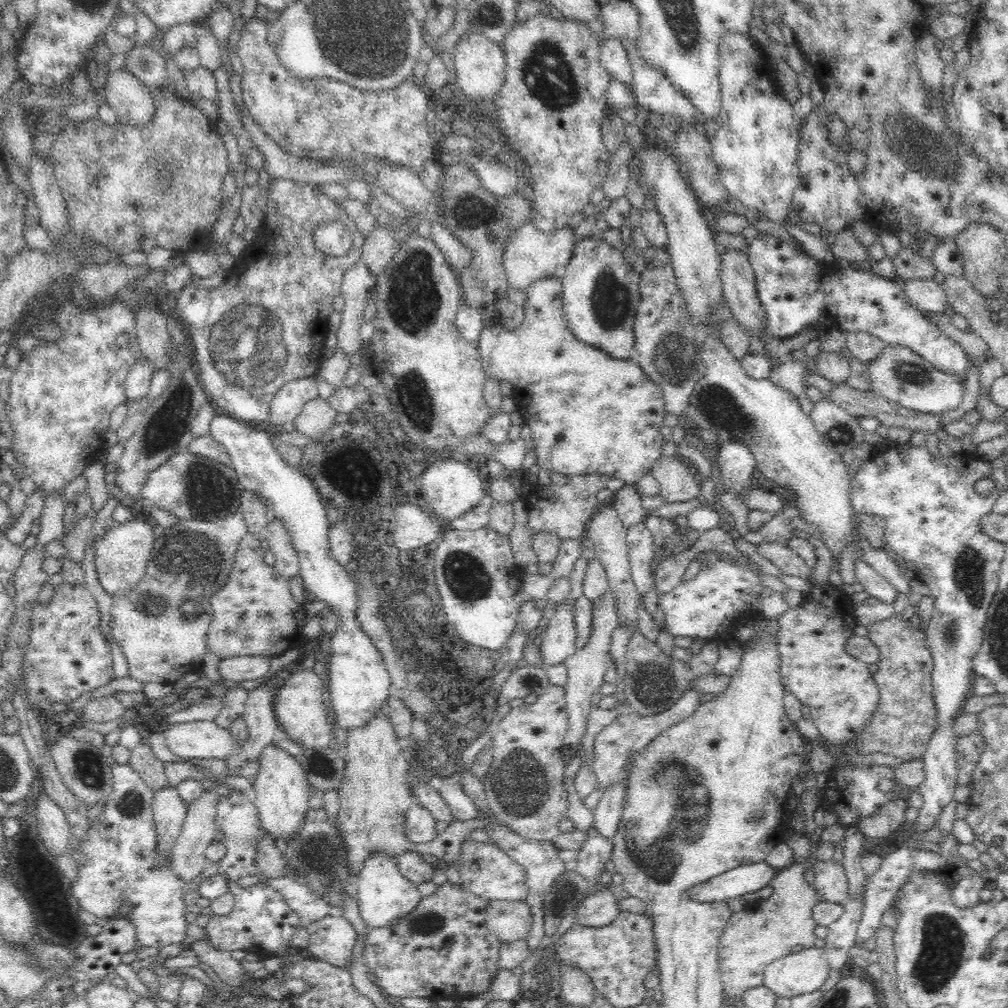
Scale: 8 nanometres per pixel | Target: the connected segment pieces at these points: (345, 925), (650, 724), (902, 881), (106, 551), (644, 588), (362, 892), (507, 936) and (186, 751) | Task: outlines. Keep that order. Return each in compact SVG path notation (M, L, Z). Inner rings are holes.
M330 914L315 922L302 923L308 934L306 955L343 967L353 954L357 933L341 914Z
M685 691L680 698L670 707L661 713L650 716L640 716L636 713L624 715L614 719L604 730L596 734L594 738L593 762L590 764L594 775L597 778L597 784L608 786L616 782L622 776L624 760L640 754L656 736L666 732L672 725L680 724L680 721L686 720L695 713L699 707L699 696L692 691Z
M901 847L894 852L884 855L882 868L880 868L872 878L869 878L865 888L862 915L860 925L858 925L855 941L856 946L864 948L865 943L875 936L879 926L882 924L881 921L883 919L883 915L892 908L892 906L894 906L898 892L902 890L902 886L906 886L906 884L908 884L908 880L910 880L914 874L936 871L944 864L945 862L942 861L942 857L938 856L938 853L934 853L934 851L923 851Z
M133 518L114 526L102 540L95 544L95 565L100 586L109 594L118 594L134 588L144 576L146 567L151 561L154 550L153 526L142 520Z
M643 522L627 530L627 548L632 581L640 594L647 593L655 588L650 564L656 551L652 533L646 531Z
M374 850L364 860L361 872L356 876L357 902L360 915L368 928L388 927L416 909L421 897L415 886L398 869L398 862L383 850Z
M492 902L487 904L485 924L488 933L501 944L514 944L528 938L532 918L528 906L522 902Z
M214 721L167 723L162 735L168 750L186 760L224 759L239 748L228 729L218 727Z

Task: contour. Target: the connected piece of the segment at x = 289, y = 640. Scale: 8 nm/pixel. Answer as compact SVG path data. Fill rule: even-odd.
M248 532L234 556L227 583L212 595L210 603L213 613L207 632L207 650L211 650L221 659L258 655L273 657L306 641L304 609L294 601L289 580L282 577L273 564L266 563L265 554L258 536Z

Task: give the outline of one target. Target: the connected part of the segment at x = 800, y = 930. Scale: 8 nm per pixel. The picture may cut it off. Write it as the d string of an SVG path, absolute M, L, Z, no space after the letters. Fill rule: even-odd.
M795 833L786 842L794 851L794 864L784 870L778 870L770 885L772 894L762 900L758 908L733 912L726 924L717 953L724 995L740 1000L742 992L763 984L763 972L768 964L790 956L796 946L812 949L818 942L814 908L828 901L822 899L816 891L816 886L804 878L806 870L811 869L814 857L814 851L809 844L810 839L806 834Z

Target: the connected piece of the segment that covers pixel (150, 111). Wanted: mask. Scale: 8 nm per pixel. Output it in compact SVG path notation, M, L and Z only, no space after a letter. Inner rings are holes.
M124 69L107 75L105 95L107 104L119 117L119 124L143 129L155 117L156 105L151 89Z

